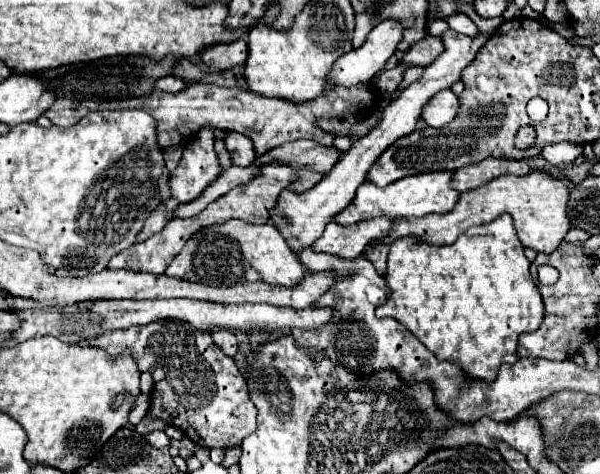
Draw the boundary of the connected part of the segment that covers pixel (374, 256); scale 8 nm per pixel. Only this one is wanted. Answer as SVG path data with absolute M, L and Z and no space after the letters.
M378 241L378 243L370 243L370 247L366 247L366 251L364 251L364 257L374 263L374 267L376 267L376 271L380 275L386 273L386 255L388 255L386 247L388 245L384 245L382 241Z

